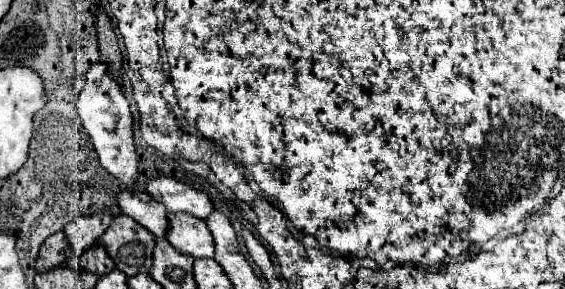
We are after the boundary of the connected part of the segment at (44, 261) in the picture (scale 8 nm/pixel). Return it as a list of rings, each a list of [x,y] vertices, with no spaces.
[[[56,233],[42,243],[38,257],[36,257],[36,263],[34,263],[34,269],[36,269],[36,273],[44,273],[48,269],[62,267],[68,263],[68,255],[72,257],[72,251],[66,243],[64,233]]]

